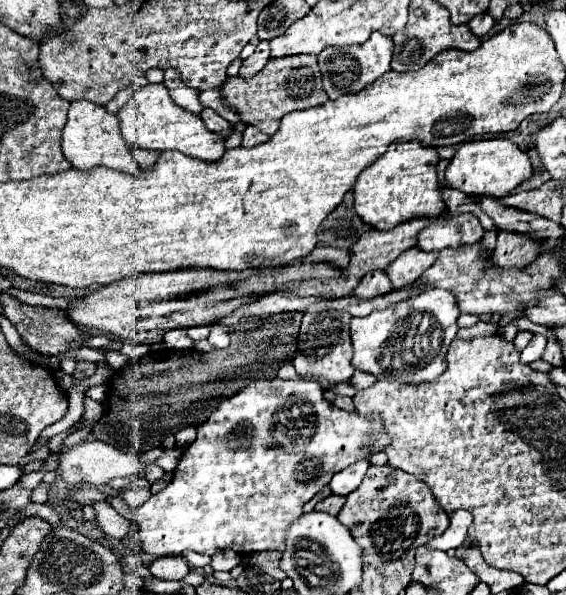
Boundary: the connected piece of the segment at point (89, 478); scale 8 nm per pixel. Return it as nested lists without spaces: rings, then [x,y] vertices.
[[[84,441],[84,443],[78,443],[76,447],[70,447],[66,449],[64,453],[58,453],[58,473],[64,477],[64,481],[68,481],[70,485],[78,485],[78,483],[88,483],[88,485],[94,485],[94,487],[100,487],[100,485],[106,485],[110,479],[114,477],[132,477],[136,475],[140,469],[146,469],[146,481],[154,483],[158,481],[162,475],[164,475],[164,469],[152,461],[152,463],[142,463],[140,459],[142,455],[140,453],[122,453],[120,449],[112,447],[112,445],[106,445],[102,441]]]

